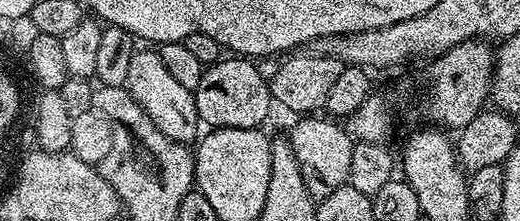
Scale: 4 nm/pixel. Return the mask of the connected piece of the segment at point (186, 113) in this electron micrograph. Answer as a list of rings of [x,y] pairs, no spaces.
[[[132,51],[129,78],[125,87],[128,94],[137,102],[140,110],[151,120],[155,129],[172,144],[187,146],[192,143],[191,139],[194,141],[200,135],[201,121],[195,109],[195,94],[185,90],[185,86],[180,86],[169,75],[169,70],[165,70],[165,64],[161,62],[158,51]]]

